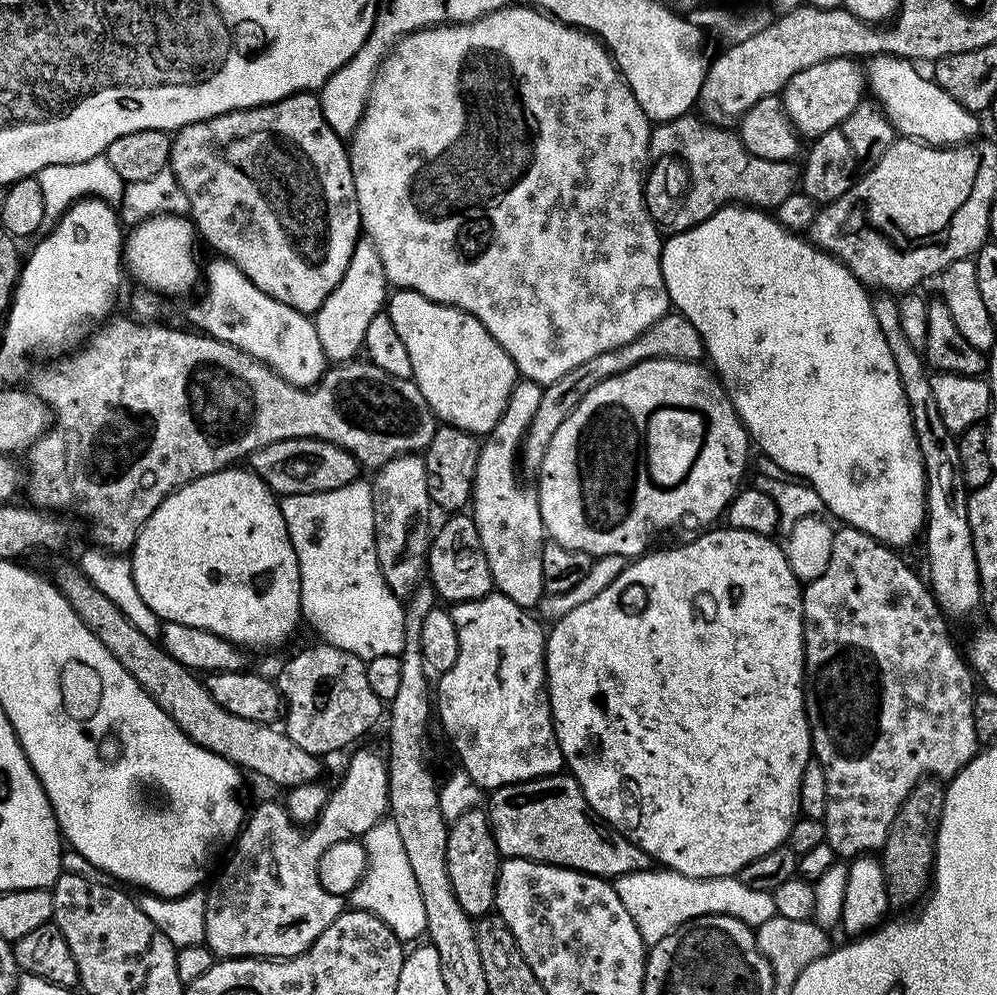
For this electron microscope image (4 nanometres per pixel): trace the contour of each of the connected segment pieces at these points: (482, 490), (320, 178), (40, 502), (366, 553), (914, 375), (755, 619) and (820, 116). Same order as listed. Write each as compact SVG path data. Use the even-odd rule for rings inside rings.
M517 379L506 402L502 418L483 437L474 486L470 501L470 515L478 530L483 553L487 556L493 585L503 596L525 610L535 609L545 595L542 582L542 550L546 543L541 518L539 493L520 481L524 436L542 403L544 385L533 380Z
M315 91L295 92L273 104L264 104L261 108L239 108L179 129L172 136L172 149L168 163L178 186L182 186L182 194L186 194L190 219L199 239L203 243L205 240L216 251L213 253L217 257L232 260L234 266L238 266L238 270L242 270L242 274L246 274L246 278L250 278L250 282L254 282L258 290L270 294L270 298L299 312L315 314L322 306L322 302L326 302L329 294L336 289L338 282L342 282L346 268L350 266L350 258L362 239L358 194L354 190L354 174L348 150L349 145L345 137L337 134L330 126L330 122L326 122L326 114L322 114L319 95Z
M120 316L117 320L105 319L75 350L53 359L56 360L53 364L38 369L36 377L33 378L32 385L30 385L31 391L49 408L51 424L26 451L26 457L28 457L28 472L26 468L27 503L41 510L67 514L69 517L77 516L80 520L89 520L92 523L92 536L100 543L97 545L103 551L117 554L131 553L132 547L136 545L138 534L144 529L145 522L154 514L154 510L158 510L158 506L164 501L165 496L175 492L184 484L198 479L199 476L205 476L211 472L221 472L223 468L243 461L240 460L243 456L244 459L251 457L252 453L257 452L262 446L270 446L270 442L282 442L290 438L314 438L315 440L334 442L338 446L350 450L350 454L354 454L354 458L365 469L375 470L386 462L390 462L390 458L405 456L407 452L423 453L430 438L434 438L436 433L438 427L436 415L430 410L426 398L422 398L422 390L418 390L416 381L413 379L394 378L390 374L386 374L386 370L378 370L378 366L367 362L361 362L361 364L340 362L329 367L321 380L311 388L299 388L286 382L286 378L279 376L274 369L267 368L261 360L254 360L250 354L238 350L226 340L216 340L213 336L201 334L199 331L196 331L197 333L183 332L180 328L167 328L164 324L141 322L139 319L125 316Z
M359 479L338 490L286 496L280 500L280 509L294 554L298 554L300 610L306 624L308 620L323 643L361 656L365 662L379 655L399 656L404 649L404 605L401 597L392 593L378 566L371 483Z
M880 294L872 300L874 318L894 354L898 378L910 406L910 418L918 442L920 460L924 463L924 511L926 523L922 533L924 548L928 551L928 576L936 603L949 617L968 616L981 607L978 562L974 558L974 538L970 534L968 498L970 489L962 478L962 462L958 462L957 437L942 422L934 394L930 391L930 369L921 349L906 338L902 318L898 318L898 300L892 294Z
M727 526L715 528L701 531L704 533L697 540L692 540L681 548L668 548L665 552L652 550L633 559L626 566L626 570L622 570L622 574L618 574L618 578L614 578L614 582L610 582L606 590L602 590L602 594L590 598L590 602L582 602L578 610L570 610L566 618L557 620L551 625L552 632L550 628L544 650L544 668L548 672L548 701L552 707L552 721L558 738L558 746L564 755L567 771L582 786L586 802L590 802L590 806L604 823L611 824L617 832L627 836L642 850L646 850L646 854L652 857L657 865L694 878L736 876L742 870L742 866L746 866L746 862L754 862L754 858L762 858L762 854L770 854L770 850L781 847L787 841L792 829L792 821L798 816L802 770L806 770L809 760L814 756L812 732L808 729L808 712L804 709L804 597L801 581L797 580L794 570L790 570L790 562L786 558L783 547L779 543L775 544L772 536L759 536L750 530L738 530Z
M846 56L823 60L790 78L782 99L790 122L801 137L815 138L826 134L826 130L834 130L834 126L854 114L866 96L866 72L856 64L859 63L855 59Z

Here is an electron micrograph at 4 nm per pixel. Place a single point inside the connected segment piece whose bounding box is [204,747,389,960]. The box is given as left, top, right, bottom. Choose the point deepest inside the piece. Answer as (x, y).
(268, 901)

